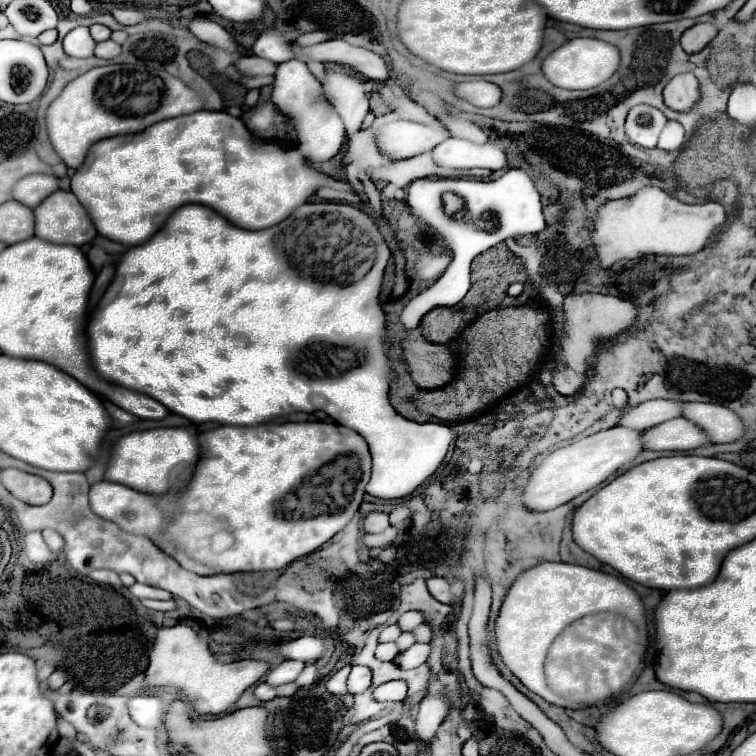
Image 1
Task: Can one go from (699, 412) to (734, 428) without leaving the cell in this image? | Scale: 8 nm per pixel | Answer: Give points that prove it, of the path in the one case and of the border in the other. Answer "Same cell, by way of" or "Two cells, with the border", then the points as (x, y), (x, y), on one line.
Same cell, by way of (718, 417)

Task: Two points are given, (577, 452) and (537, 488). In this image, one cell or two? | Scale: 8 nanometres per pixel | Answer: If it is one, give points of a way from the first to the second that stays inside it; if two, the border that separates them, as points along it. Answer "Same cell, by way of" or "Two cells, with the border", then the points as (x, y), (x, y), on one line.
Same cell, by way of (565, 475)

